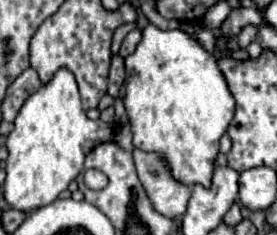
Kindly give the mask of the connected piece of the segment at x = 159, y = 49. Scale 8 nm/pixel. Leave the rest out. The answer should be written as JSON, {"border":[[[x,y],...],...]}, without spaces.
{"border":[[[148,24],[142,40],[126,58],[122,102],[132,128],[132,144],[162,154],[176,182],[186,186],[212,184],[220,138],[234,118],[236,102],[210,52],[182,30],[158,30]]]}

